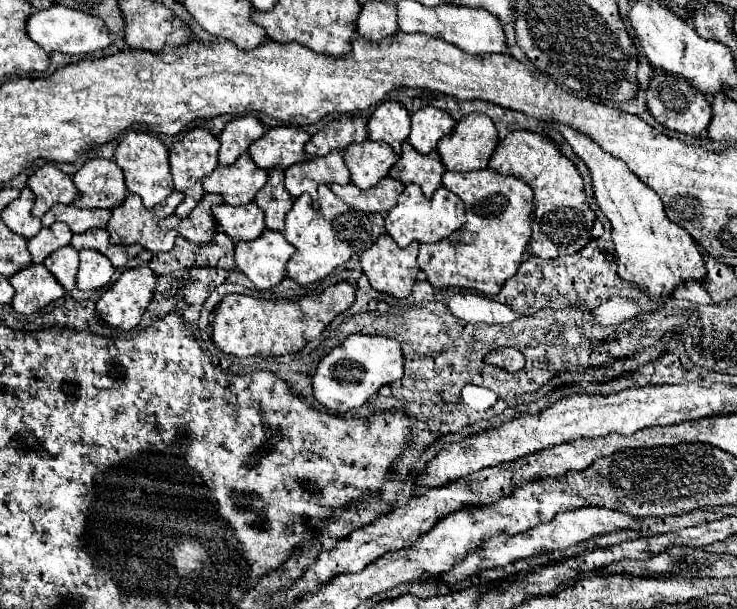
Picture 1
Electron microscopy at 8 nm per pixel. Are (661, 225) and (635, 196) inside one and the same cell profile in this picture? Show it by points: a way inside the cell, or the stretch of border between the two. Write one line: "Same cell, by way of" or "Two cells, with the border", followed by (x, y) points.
Same cell, by way of (654, 209)

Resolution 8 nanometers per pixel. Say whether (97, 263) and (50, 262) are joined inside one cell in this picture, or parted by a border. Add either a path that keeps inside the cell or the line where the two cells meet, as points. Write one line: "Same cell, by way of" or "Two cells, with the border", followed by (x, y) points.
Two cells, with the border (76, 287), (76, 277), (80, 262), (78, 251)

